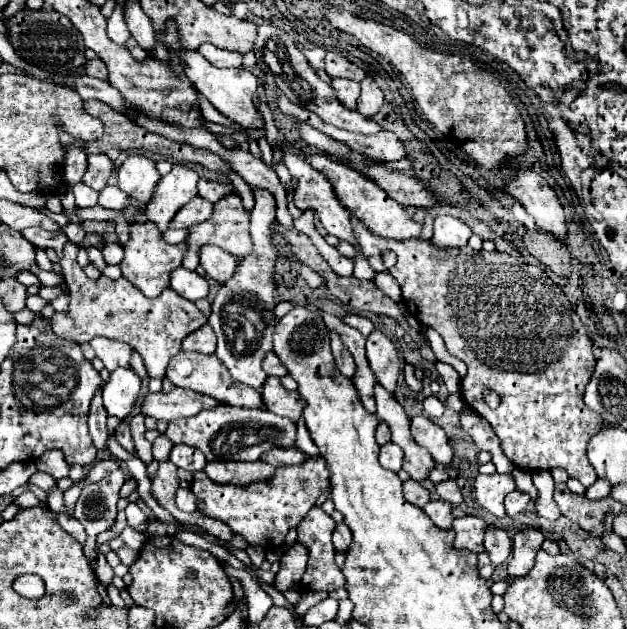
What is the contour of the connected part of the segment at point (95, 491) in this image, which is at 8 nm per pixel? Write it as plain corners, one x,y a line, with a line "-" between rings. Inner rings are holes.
114,470
108,476
104,476
100,482
84,486
74,516
82,522
88,538
84,542
84,554
88,560
94,558
94,538
108,530
116,520
116,502
120,500
118,490
126,482
122,470

